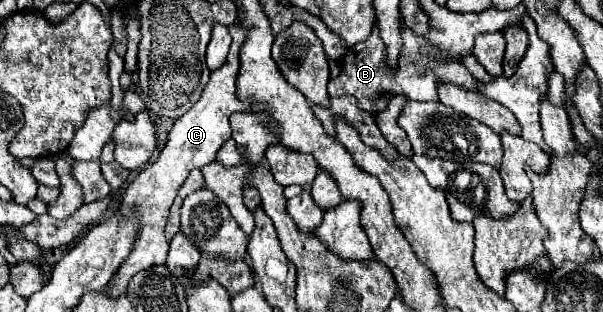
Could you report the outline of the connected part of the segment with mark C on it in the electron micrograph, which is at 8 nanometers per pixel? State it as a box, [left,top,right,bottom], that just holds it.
[110,24,264,294]

